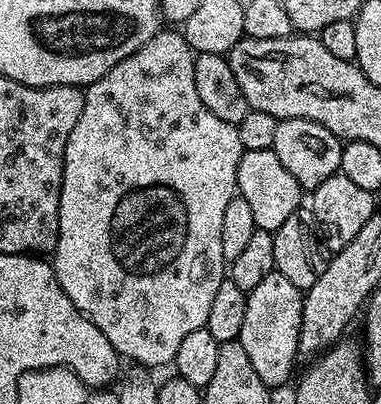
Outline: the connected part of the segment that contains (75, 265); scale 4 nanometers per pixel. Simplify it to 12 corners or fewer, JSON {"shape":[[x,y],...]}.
{"shape":[[168,27],[84,89],[62,291],[171,366],[244,154]]}

